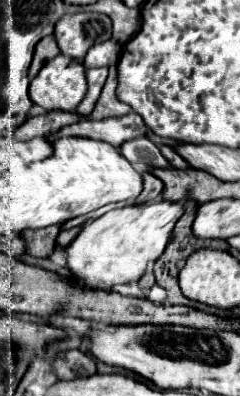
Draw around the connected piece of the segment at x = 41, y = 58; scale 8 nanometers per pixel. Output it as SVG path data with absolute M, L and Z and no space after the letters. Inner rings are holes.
M50 36L42 38L42 40L36 44L36 50L34 50L34 60L32 60L32 66L30 66L30 74L36 76L38 70L40 70L48 60L52 60L52 58L58 56L58 54L60 54L60 52L58 52L58 44L54 42L54 38L50 38Z

